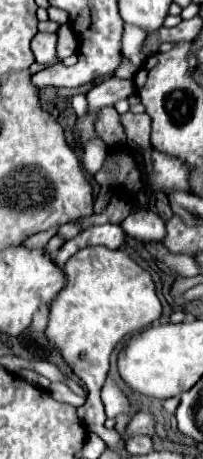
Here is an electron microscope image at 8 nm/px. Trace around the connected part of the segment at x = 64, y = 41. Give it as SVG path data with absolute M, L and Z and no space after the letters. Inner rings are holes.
M69 23L60 26L57 31L57 55L59 61L73 55L78 47L75 33Z

